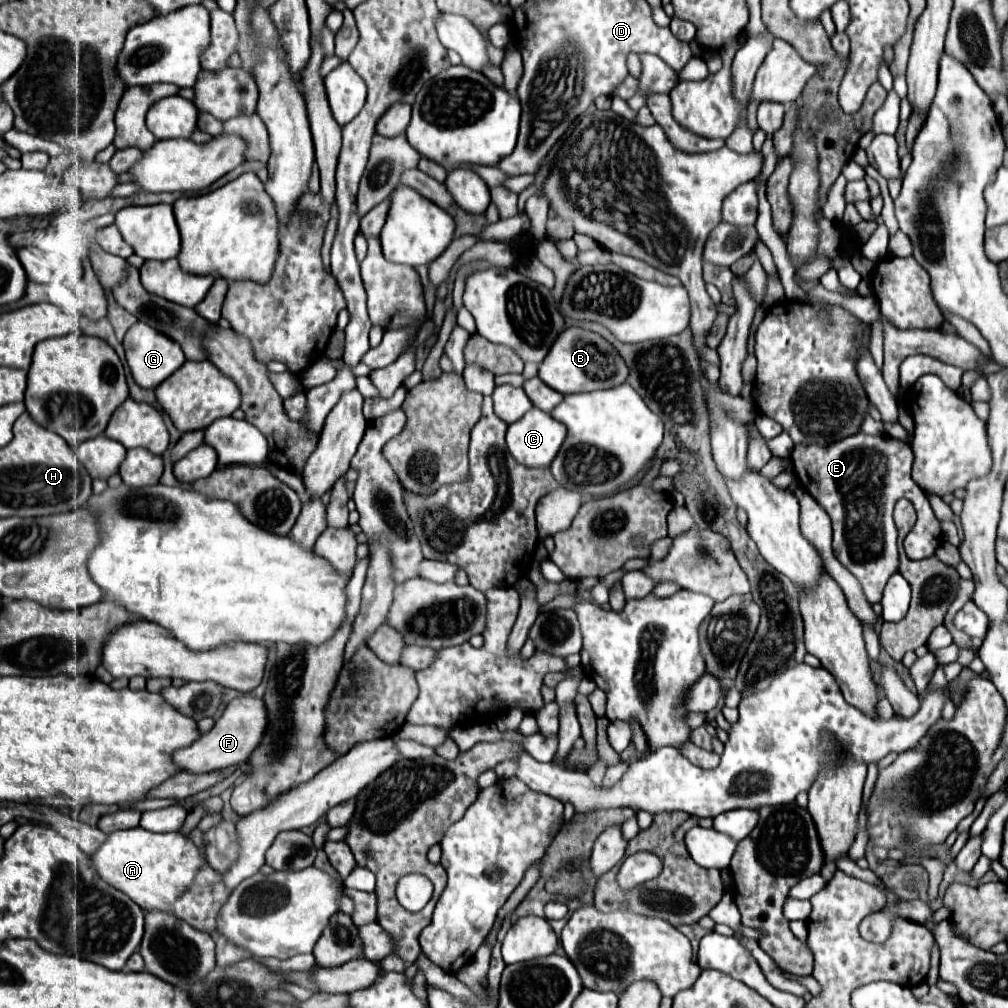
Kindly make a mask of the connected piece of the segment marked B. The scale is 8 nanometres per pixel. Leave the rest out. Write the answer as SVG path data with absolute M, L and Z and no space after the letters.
M577 326L565 328L555 346L551 346L547 358L539 366L539 378L553 390L561 394L575 394L575 392L593 392L603 388L615 388L627 380L627 366L619 352L597 332L583 330Z

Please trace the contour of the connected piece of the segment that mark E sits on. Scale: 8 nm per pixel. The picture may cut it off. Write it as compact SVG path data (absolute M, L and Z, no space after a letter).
M859 432L829 446L795 446L791 454L799 484L823 506L833 524L833 554L861 582L871 604L879 602L883 588L899 570L897 528L893 524L893 506L901 498L915 498L917 522L907 536L907 554L913 560L933 556L941 544L941 524L935 518L927 494L913 482L911 446L887 434L869 436Z

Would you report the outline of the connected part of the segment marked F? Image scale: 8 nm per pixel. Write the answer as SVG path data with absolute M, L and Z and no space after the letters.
M241 696L227 704L223 716L215 726L195 740L191 746L181 748L173 754L173 762L187 772L209 772L227 766L237 766L247 762L255 752L255 746L263 740L263 730L267 730L267 710L263 710L263 700L253 696Z

